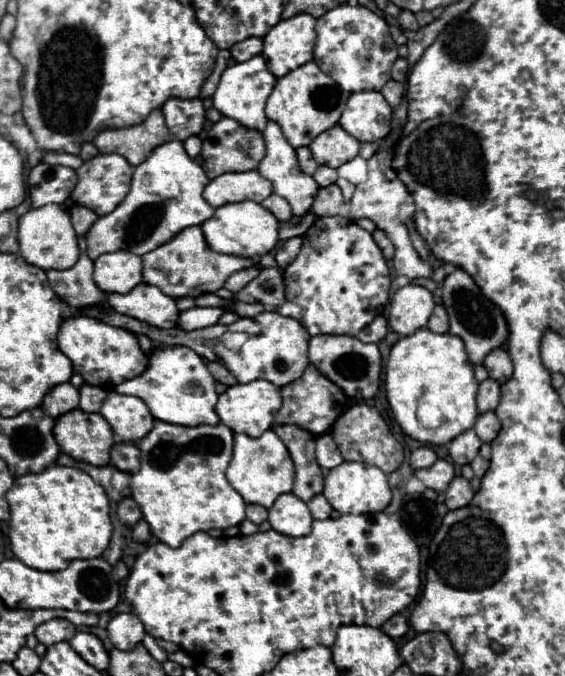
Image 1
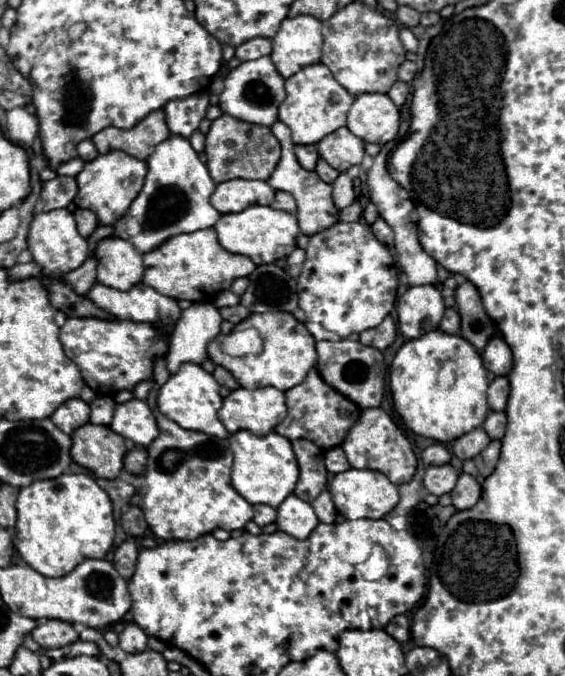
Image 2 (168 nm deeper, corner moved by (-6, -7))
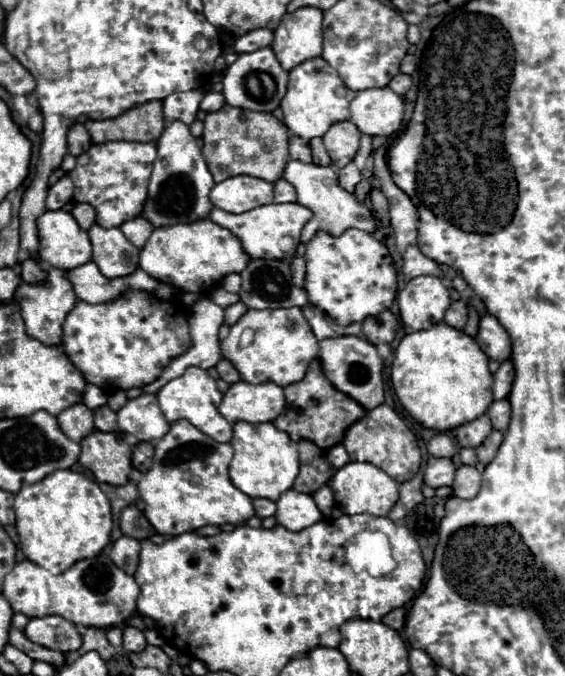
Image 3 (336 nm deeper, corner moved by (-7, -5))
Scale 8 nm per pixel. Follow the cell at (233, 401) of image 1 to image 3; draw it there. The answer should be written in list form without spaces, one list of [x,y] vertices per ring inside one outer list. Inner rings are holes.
[[[272,381],[268,383],[232,383],[224,393],[218,411],[230,421],[264,423],[274,421],[286,407],[284,389]]]

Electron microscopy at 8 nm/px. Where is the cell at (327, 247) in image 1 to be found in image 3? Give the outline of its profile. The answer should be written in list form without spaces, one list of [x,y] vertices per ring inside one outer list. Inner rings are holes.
[[[348,229],[340,237],[318,233],[306,243],[304,289],[312,305],[326,311],[340,325],[364,321],[388,309],[396,297],[396,269],[388,249],[370,233]]]

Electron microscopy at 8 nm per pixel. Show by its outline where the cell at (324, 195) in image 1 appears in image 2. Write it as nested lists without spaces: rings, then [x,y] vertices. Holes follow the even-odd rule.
[[[341,173],[335,181],[333,181],[333,203],[337,209],[345,209],[355,201],[355,193],[353,193],[353,183],[349,179],[347,173]]]

